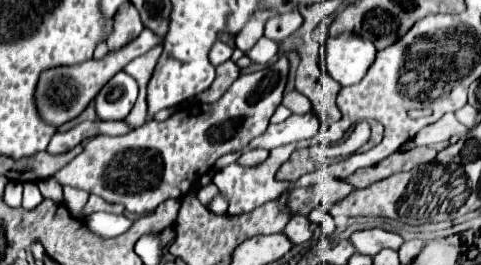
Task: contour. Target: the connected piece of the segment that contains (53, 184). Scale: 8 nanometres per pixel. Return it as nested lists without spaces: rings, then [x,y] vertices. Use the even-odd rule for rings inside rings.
[[[55,178],[41,180],[37,184],[39,184],[39,190],[41,190],[43,198],[51,198],[55,202],[63,202],[63,192],[61,192],[61,186],[59,186],[59,182]]]

